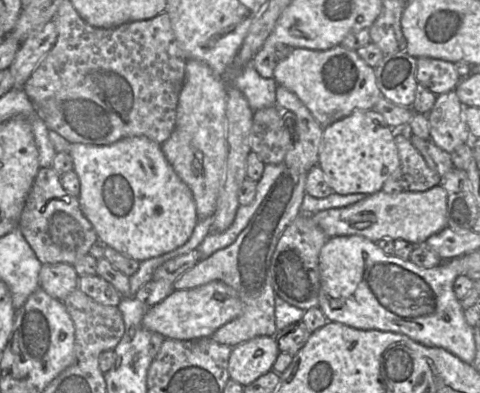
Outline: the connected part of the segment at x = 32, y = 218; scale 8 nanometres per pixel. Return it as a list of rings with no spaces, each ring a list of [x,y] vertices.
[[[41,167],[25,201],[18,228],[42,264],[73,265],[89,253],[98,235],[81,210],[79,198],[64,189],[53,167]]]

